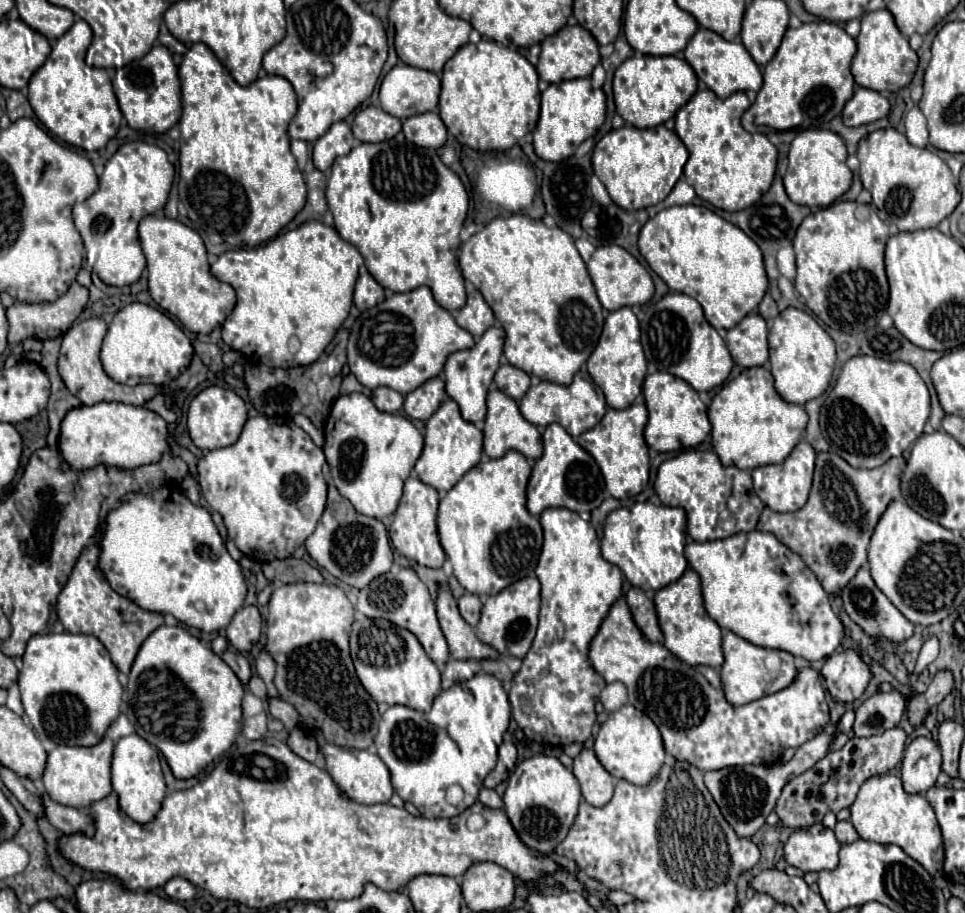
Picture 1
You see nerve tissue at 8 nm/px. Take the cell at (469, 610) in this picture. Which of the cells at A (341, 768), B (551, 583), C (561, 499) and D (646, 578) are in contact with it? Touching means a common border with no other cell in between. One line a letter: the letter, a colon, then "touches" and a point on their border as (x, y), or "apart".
A: apart
B: apart
C: apart
D: apart

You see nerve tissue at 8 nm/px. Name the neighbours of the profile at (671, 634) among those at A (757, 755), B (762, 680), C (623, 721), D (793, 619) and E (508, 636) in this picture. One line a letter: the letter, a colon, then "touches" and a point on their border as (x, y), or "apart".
A: touches (677, 656)
B: touches (722, 651)
C: apart
D: touches (703, 601)
E: apart

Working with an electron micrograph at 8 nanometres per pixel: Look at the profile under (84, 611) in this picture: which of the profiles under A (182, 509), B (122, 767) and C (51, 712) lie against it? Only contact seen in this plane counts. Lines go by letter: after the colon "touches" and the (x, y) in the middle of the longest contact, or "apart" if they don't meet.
A: touches (117, 592)
B: apart
C: touches (103, 646)

